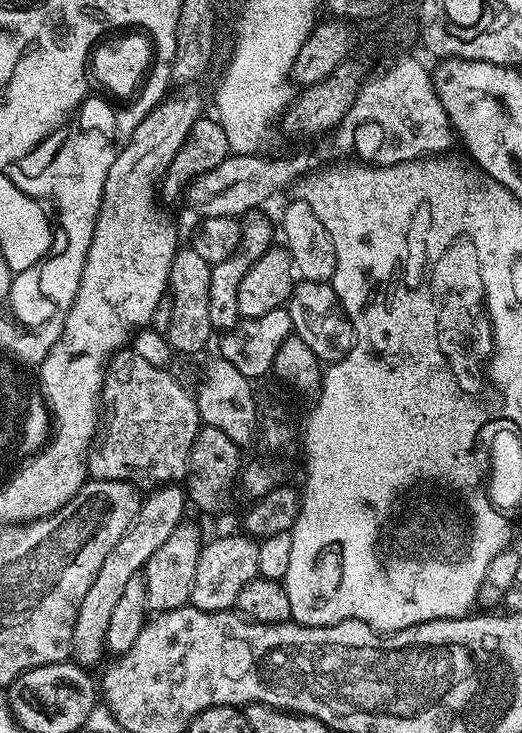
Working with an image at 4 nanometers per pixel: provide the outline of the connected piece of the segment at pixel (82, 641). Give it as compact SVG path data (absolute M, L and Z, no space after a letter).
M160 486L149 496L145 495L140 502L140 512L136 515L136 521L122 534L118 546L106 554L102 562L102 570L98 570L98 578L86 590L86 598L78 606L78 618L74 622L74 634L72 635L71 659L85 670L92 670L92 667L106 656L108 643L106 642L106 630L110 627L110 613L126 587L126 582L137 575L147 564L150 554L170 538L174 526L185 519L184 504L186 505L186 492L180 486Z

